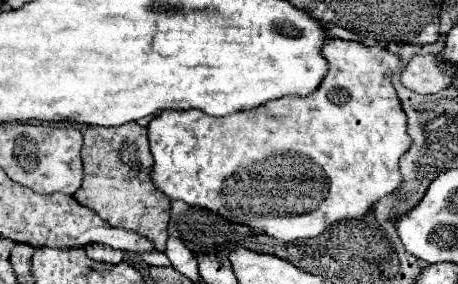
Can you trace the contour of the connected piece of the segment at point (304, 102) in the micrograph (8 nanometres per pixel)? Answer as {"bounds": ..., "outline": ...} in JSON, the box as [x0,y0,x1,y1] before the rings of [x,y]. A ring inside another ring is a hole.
{"bounds":[147,38,411,242],"outline":[[[329,38],[323,44],[321,52],[329,64],[329,70],[327,70],[327,76],[323,78],[323,84],[315,92],[311,92],[311,96],[303,96],[303,98],[301,96],[283,96],[279,100],[269,100],[267,104],[261,104],[259,108],[251,108],[249,112],[235,112],[231,116],[221,116],[221,118],[211,118],[201,110],[187,110],[187,112],[163,110],[161,114],[157,114],[147,126],[151,154],[155,160],[155,166],[151,172],[155,186],[171,200],[183,200],[189,206],[207,208],[215,214],[221,214],[223,218],[227,218],[231,222],[239,222],[239,224],[249,226],[257,234],[267,234],[267,236],[281,240],[281,242],[293,242],[293,240],[319,236],[327,226],[331,226],[337,220],[363,218],[373,208],[373,204],[377,200],[381,200],[385,194],[391,194],[393,190],[397,190],[403,182],[401,174],[399,174],[399,158],[409,150],[411,138],[407,134],[407,116],[401,110],[399,98],[397,98],[393,84],[391,84],[391,76],[401,66],[401,62],[395,54],[389,54],[383,46],[363,46],[359,42],[337,40],[337,38]],[[261,160],[267,164],[271,162],[273,168],[257,166],[257,164],[261,164]]]}

